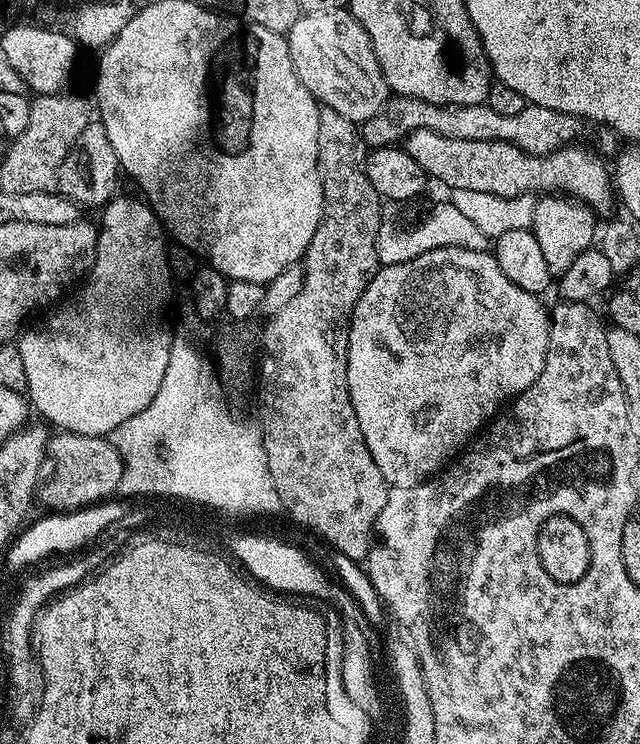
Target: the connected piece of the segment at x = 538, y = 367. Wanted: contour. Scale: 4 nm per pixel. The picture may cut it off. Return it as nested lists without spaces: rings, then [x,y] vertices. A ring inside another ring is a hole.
[[[439,248],[418,254],[418,258],[410,258],[410,262],[385,264],[377,268],[374,278],[370,278],[366,290],[362,290],[362,298],[358,298],[352,311],[352,321],[348,327],[346,382],[354,414],[358,414],[358,426],[362,426],[362,438],[370,450],[370,458],[374,458],[374,466],[382,470],[382,478],[388,485],[392,488],[405,488],[421,484],[437,475],[501,411],[502,406],[520,396],[536,381],[538,374],[542,374],[548,349],[550,312],[547,307],[540,305],[540,300],[539,295],[522,290],[522,286],[514,286],[514,282],[510,282],[510,278],[498,270],[496,257],[488,250],[479,252]]]

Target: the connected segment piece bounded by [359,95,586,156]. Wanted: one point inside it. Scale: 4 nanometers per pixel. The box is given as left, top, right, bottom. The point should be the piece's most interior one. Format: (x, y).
(536, 130)

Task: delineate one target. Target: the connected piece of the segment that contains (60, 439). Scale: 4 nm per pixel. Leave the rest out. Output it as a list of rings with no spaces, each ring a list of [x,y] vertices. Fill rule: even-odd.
[[[63,430],[57,431],[48,442],[48,456],[50,457],[50,472],[52,477],[45,479],[38,489],[38,500],[56,514],[75,512],[109,499],[111,492],[115,493],[120,487],[124,463],[113,446],[111,439],[103,436],[83,436]]]

